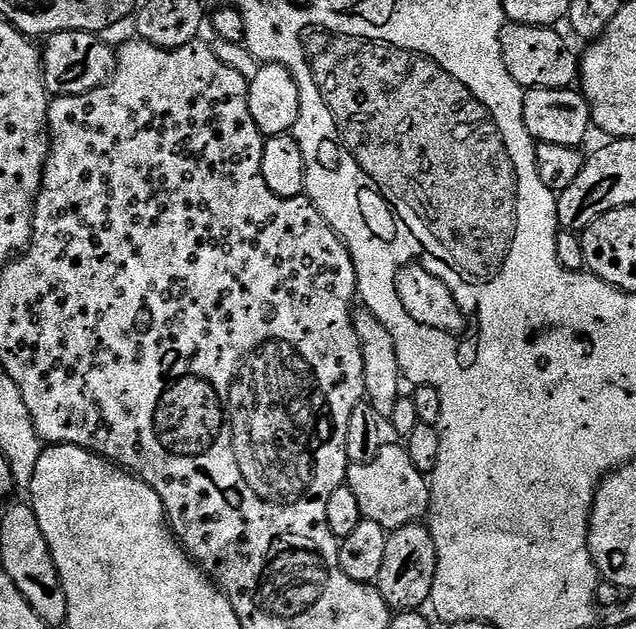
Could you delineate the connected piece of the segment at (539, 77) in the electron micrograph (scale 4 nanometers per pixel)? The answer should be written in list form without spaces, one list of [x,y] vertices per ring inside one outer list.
[[[508,23],[501,31],[501,55],[509,75],[518,85],[528,89],[569,89],[576,84],[581,64],[577,53],[567,46],[555,27]]]

